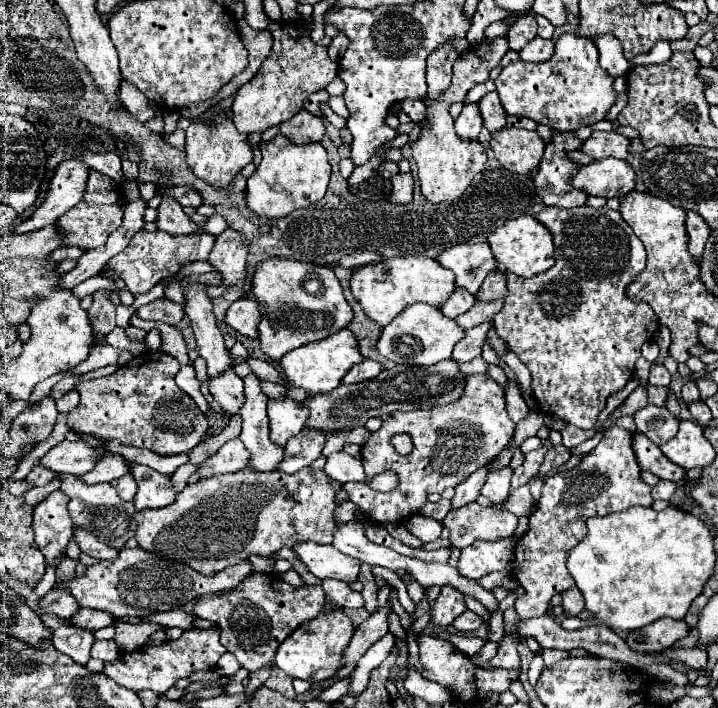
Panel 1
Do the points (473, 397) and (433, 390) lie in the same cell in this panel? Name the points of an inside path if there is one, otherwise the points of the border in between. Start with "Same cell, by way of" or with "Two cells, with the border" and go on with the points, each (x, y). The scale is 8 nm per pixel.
Two cells, with the border (390, 415), (395, 411), (431, 410), (434, 406), (448, 405), (458, 401), (459, 397), (462, 397), (467, 375)

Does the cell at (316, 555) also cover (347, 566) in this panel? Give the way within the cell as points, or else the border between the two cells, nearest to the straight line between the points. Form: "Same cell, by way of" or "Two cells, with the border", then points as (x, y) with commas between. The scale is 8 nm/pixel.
Same cell, by way of (331, 561)

